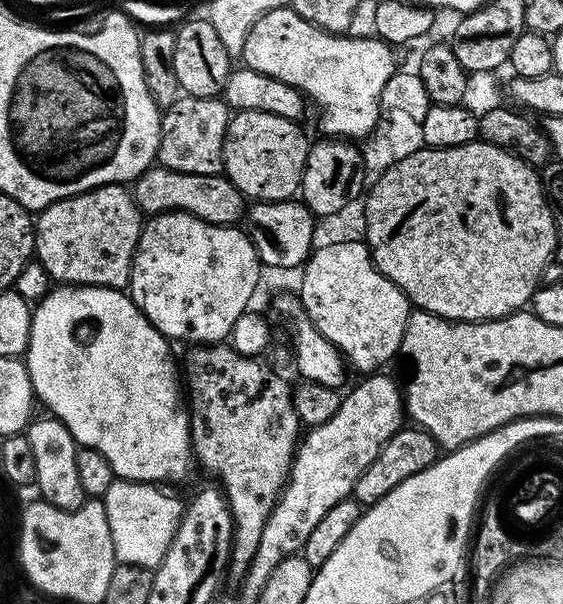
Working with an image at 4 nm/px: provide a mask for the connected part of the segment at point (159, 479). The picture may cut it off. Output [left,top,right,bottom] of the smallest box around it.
[26,285,194,484]

